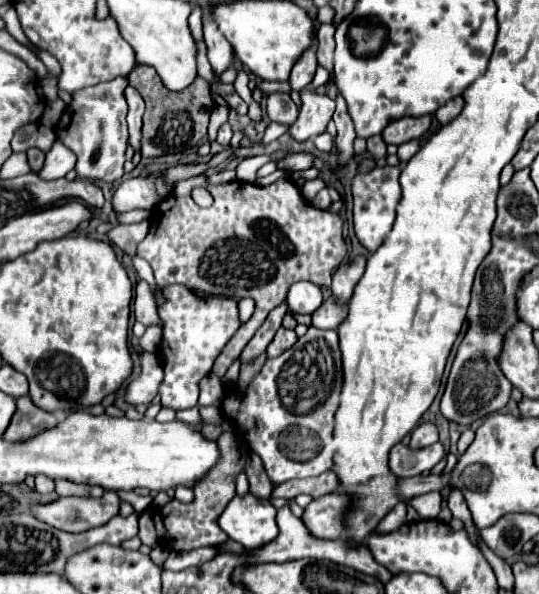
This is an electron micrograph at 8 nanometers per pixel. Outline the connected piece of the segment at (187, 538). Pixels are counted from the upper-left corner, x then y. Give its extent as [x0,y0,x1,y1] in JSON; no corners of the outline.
[153,431,247,551]

